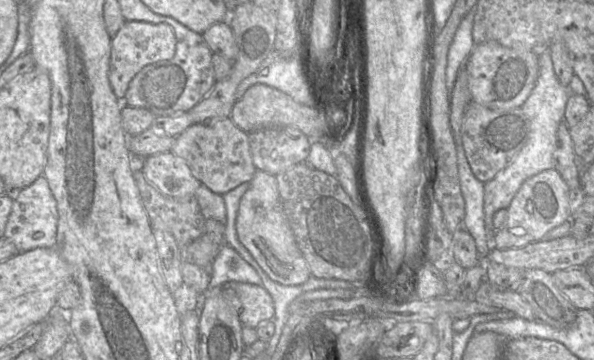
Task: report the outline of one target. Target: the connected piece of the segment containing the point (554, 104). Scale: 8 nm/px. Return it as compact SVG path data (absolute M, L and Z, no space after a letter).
M549 50L538 56L538 77L529 97L521 106L530 124L529 137L526 144L515 158L495 177L484 184L484 222L487 232L487 241L493 248L493 216L501 210L507 209L520 189L521 185L529 178L545 171L554 169L553 152L556 145L556 135L560 123L564 119L564 113L570 91L562 86L554 72Z

